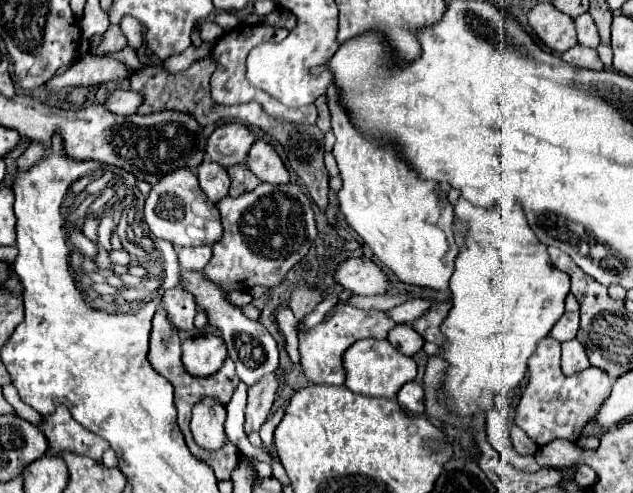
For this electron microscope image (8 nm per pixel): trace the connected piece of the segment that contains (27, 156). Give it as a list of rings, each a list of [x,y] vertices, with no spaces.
[[[32,142],[32,144],[18,156],[18,160],[16,160],[16,168],[18,168],[20,172],[24,172],[24,170],[28,170],[32,164],[40,162],[44,156],[46,156],[44,146],[42,146],[40,142]]]

